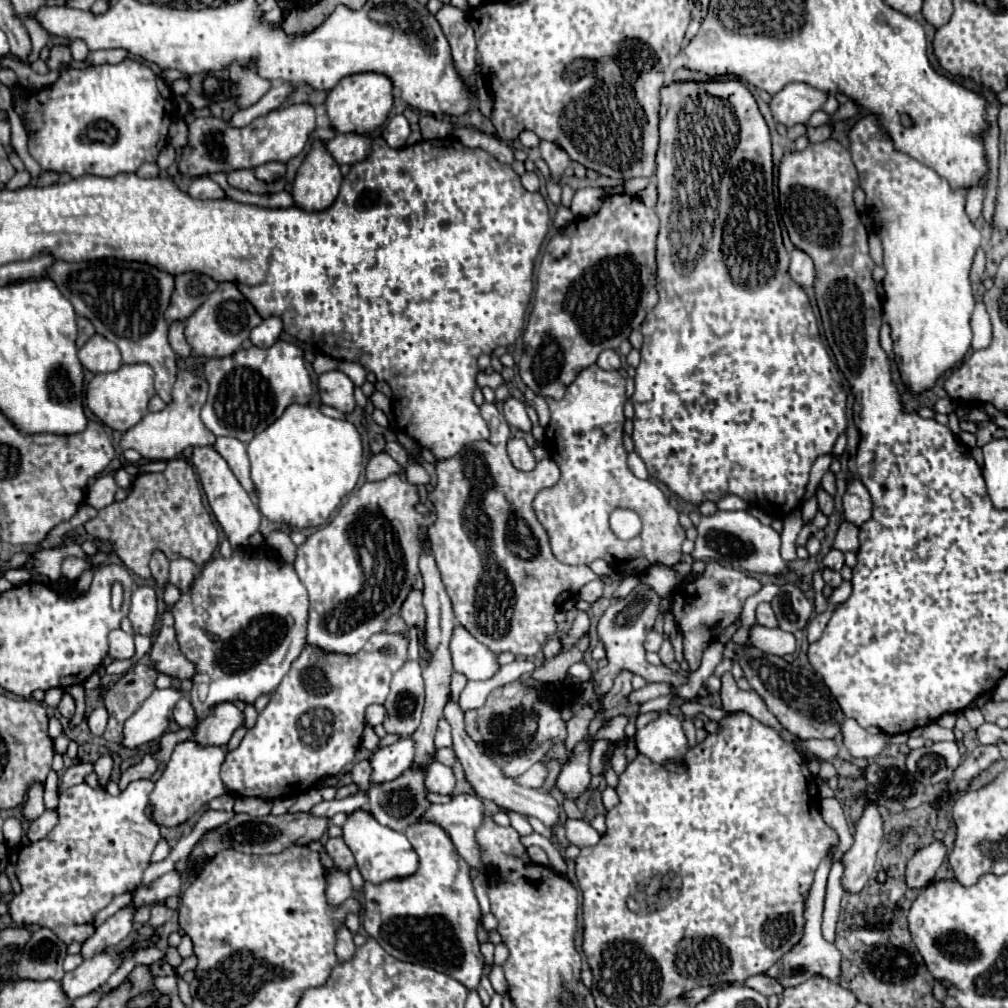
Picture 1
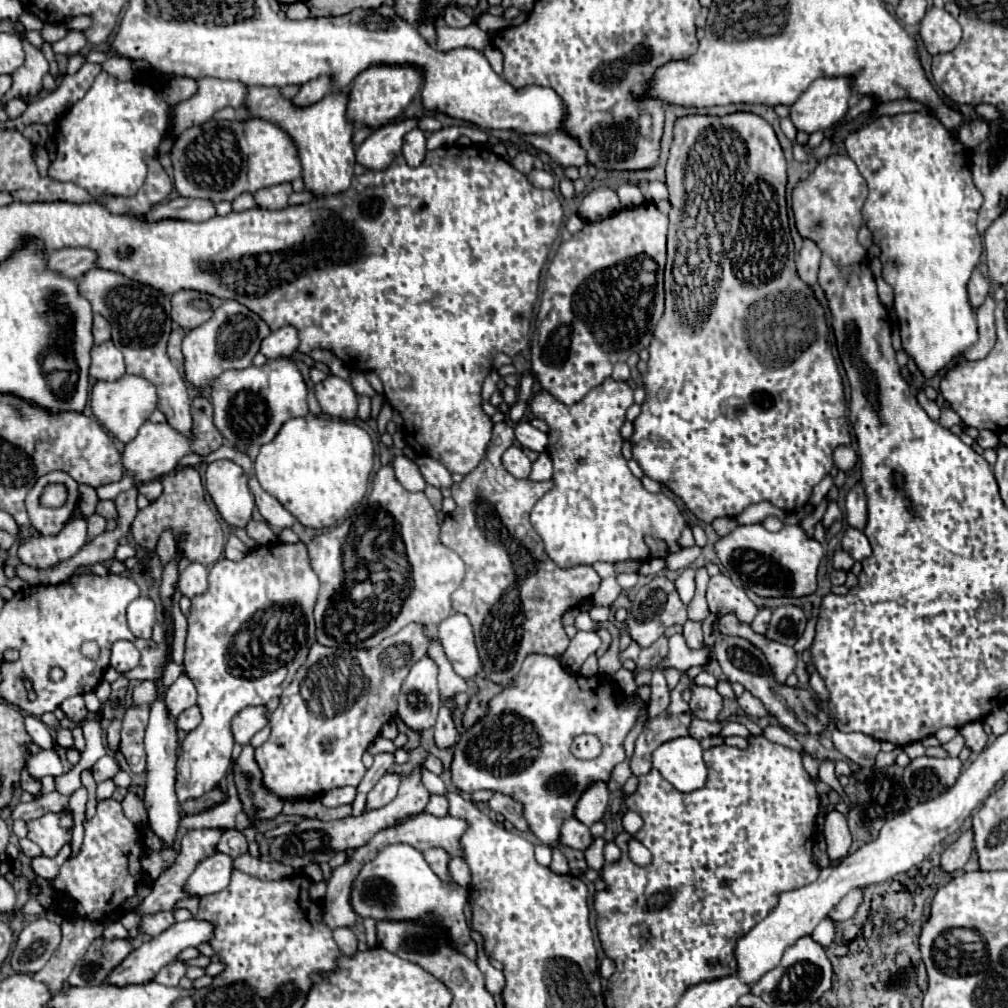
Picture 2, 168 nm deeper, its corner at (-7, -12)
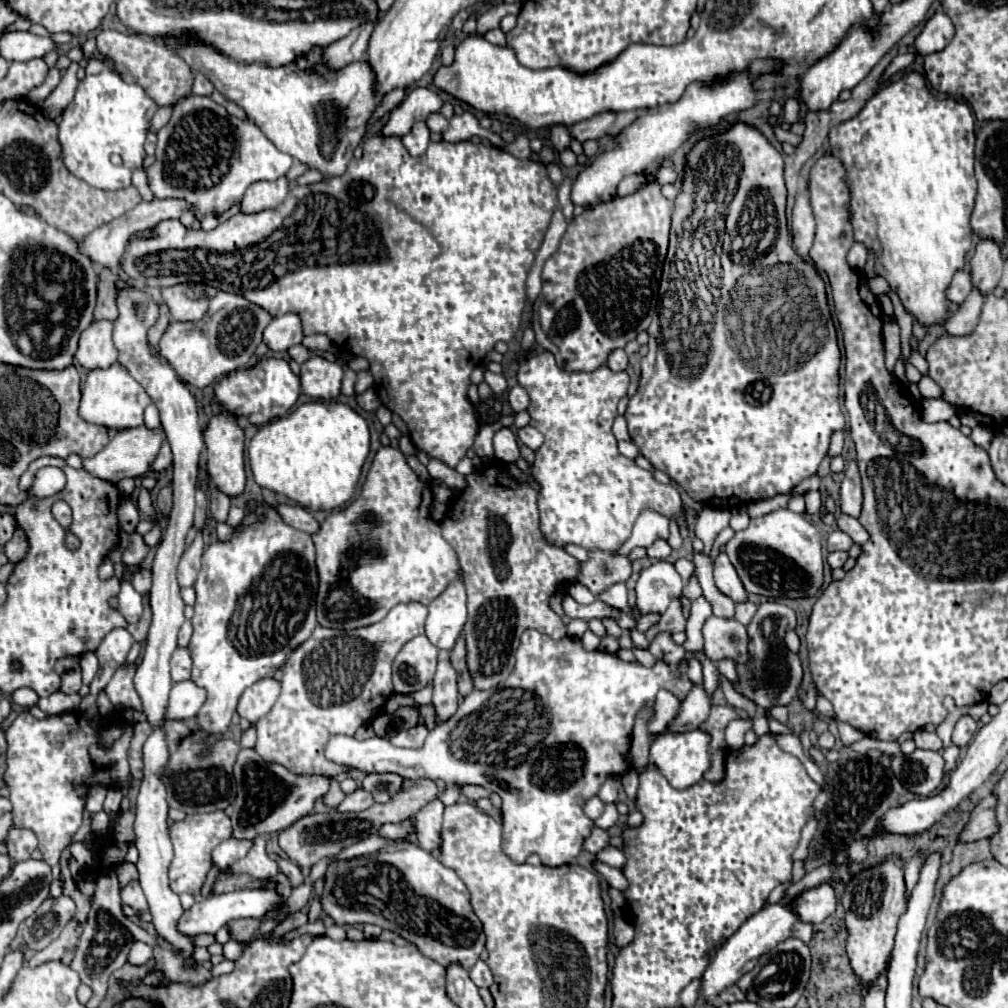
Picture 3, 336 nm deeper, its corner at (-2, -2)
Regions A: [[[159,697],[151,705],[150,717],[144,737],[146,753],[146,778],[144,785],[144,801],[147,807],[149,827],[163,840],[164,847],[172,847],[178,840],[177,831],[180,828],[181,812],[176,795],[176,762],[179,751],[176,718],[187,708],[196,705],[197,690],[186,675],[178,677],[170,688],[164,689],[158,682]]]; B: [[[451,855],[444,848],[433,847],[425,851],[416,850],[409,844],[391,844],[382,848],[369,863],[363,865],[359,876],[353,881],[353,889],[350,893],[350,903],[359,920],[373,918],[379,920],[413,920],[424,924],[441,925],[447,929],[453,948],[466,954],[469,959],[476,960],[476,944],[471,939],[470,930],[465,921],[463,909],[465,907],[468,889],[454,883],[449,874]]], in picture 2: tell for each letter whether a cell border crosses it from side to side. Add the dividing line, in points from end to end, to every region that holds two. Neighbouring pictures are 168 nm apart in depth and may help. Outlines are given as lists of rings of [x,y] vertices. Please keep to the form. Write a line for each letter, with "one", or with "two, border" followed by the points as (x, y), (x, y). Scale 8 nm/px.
A: two, border (164, 689), (163, 703), (166, 712), (175, 719)
B: two, border (422, 851), (424, 860), (432, 871), (441, 880), (453, 883)

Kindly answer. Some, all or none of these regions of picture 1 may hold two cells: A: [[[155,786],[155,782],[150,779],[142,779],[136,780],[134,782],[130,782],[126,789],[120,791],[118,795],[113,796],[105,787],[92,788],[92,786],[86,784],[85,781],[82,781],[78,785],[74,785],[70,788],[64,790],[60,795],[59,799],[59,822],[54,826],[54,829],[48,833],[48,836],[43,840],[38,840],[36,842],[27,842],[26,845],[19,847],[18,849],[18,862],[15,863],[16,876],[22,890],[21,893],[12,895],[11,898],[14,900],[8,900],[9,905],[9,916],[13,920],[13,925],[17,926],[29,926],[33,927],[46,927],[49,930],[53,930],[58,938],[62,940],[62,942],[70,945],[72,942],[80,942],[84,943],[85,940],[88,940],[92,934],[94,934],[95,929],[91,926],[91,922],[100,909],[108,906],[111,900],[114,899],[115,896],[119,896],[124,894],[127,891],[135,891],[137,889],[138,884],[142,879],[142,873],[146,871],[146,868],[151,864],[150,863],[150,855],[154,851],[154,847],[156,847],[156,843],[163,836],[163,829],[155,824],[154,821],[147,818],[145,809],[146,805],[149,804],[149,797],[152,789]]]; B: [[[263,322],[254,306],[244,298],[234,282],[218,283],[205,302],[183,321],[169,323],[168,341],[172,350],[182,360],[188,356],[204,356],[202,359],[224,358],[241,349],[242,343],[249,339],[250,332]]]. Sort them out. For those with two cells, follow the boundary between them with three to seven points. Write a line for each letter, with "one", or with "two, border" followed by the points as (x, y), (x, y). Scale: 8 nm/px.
A: one
B: two, border (184, 322), (183, 335), (192, 354)

